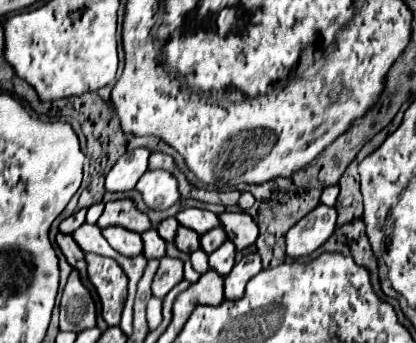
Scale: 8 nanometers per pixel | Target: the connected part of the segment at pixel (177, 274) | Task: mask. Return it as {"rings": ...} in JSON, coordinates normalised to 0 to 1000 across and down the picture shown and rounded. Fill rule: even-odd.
{"rings":[[[394,749],[394,755],[385,755],[385,778],[370,802],[365,860],[389,872],[433,819],[438,819],[438,761],[418,755],[418,749]]]}

